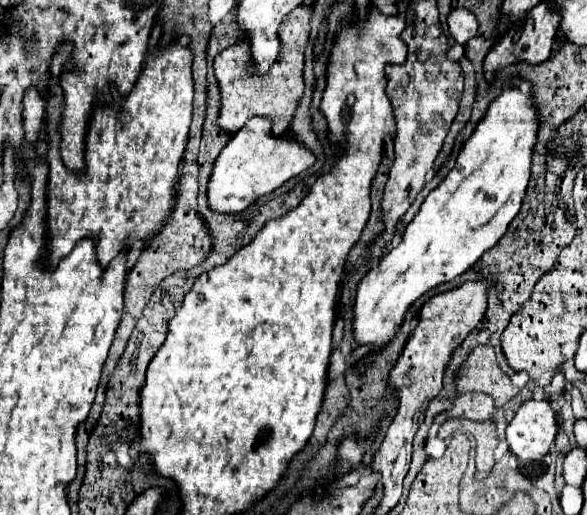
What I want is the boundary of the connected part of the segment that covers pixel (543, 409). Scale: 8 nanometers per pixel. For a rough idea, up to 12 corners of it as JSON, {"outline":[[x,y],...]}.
{"outline":[[548,399],[524,401],[506,427],[510,451],[542,459],[558,433]]}

